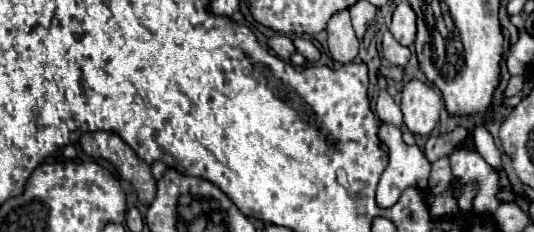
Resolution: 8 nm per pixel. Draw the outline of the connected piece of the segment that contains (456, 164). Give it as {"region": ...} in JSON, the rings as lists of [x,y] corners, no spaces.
{"region":[[[464,145],[450,155],[450,169],[452,175],[456,175],[460,181],[460,189],[456,191],[456,197],[460,195],[462,187],[470,181],[478,185],[478,193],[474,199],[474,211],[476,213],[494,213],[500,205],[496,199],[498,185],[498,173],[480,157],[478,151],[468,151]]]}

